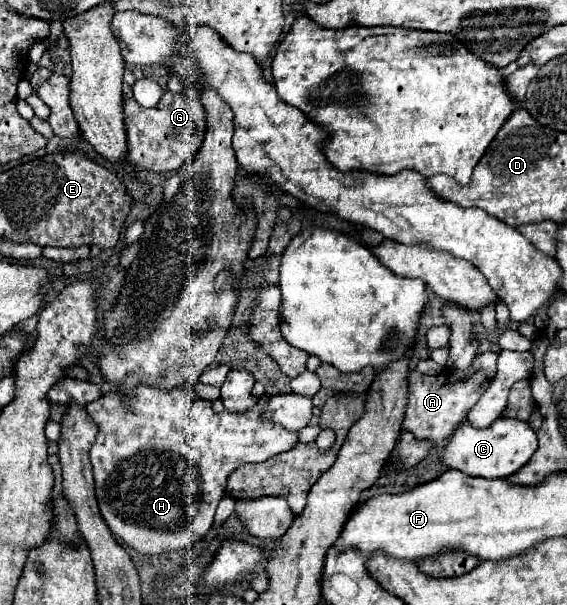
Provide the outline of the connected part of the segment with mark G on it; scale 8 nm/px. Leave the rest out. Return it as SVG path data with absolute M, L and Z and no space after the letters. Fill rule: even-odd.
M165 92L157 102L157 106L153 108L143 108L141 104L135 102L135 98L125 98L123 118L125 118L127 150L129 150L125 154L125 162L131 164L135 170L167 172L181 168L201 146L205 134L205 112L199 106L199 100L189 92L179 92L179 94Z

